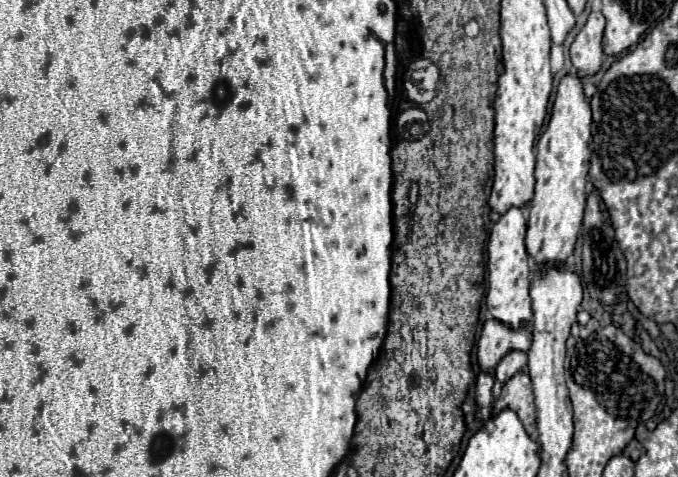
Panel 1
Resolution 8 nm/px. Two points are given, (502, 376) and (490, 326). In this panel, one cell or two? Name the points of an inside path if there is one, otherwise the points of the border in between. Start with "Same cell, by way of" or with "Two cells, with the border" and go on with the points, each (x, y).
Two cells, with the border (495, 376), (498, 363), (508, 353), (521, 351), (527, 354)

